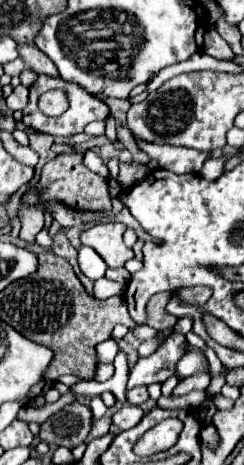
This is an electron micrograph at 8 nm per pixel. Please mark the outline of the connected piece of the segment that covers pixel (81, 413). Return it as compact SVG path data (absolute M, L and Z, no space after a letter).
M74 402L50 416L42 426L38 438L52 446L74 448L86 440L92 426L92 412L88 406Z

